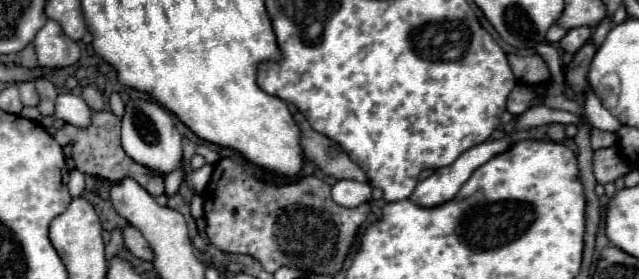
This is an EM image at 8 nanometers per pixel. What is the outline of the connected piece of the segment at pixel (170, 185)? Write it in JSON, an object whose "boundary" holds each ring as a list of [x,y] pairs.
{"boundary":[[[175,170],[173,174],[167,174],[165,176],[165,194],[167,196],[175,196],[177,190],[179,190],[179,186],[181,186],[181,182],[183,182],[181,170]]]}

